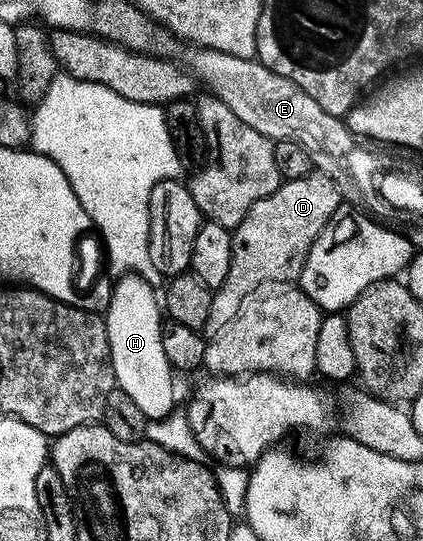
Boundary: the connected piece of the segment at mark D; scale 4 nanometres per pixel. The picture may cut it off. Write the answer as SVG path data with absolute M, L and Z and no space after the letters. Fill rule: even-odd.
M320 172L301 176L301 180L283 182L277 192L265 196L265 200L257 200L232 233L233 264L229 264L225 284L212 293L206 333L213 335L225 328L229 320L239 315L248 294L262 282L295 282L303 270L313 240L317 240L321 228L325 228L339 205L341 199L337 184Z

